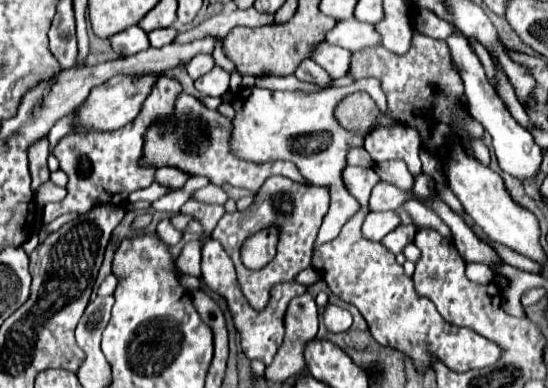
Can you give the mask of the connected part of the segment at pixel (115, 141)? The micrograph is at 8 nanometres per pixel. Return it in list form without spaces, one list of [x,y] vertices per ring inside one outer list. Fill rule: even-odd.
[[[171,76],[159,78],[159,82],[153,86],[149,98],[143,104],[141,114],[125,124],[121,130],[111,132],[97,132],[97,130],[81,130],[75,128],[67,136],[59,140],[59,144],[51,150],[51,154],[59,160],[59,168],[69,176],[67,182],[67,196],[59,204],[47,204],[43,208],[43,222],[49,224],[57,216],[65,212],[89,212],[95,204],[123,204],[127,202],[127,196],[133,190],[147,188],[153,182],[153,168],[141,168],[139,158],[143,150],[143,134],[145,130],[163,116],[173,112],[175,98],[181,94],[179,82],[175,82]]]

